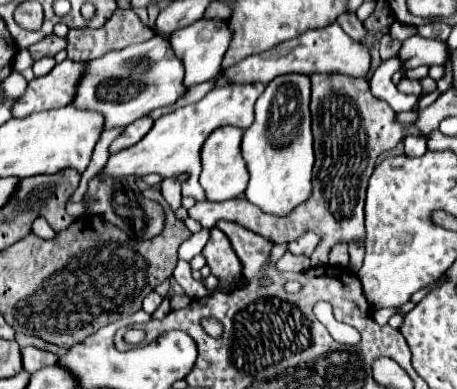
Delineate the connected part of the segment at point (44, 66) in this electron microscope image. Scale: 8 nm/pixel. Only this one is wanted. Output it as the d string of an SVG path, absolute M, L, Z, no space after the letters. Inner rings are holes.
M52 57L38 59L38 61L34 63L34 75L36 75L36 77L40 77L40 75L46 75L46 73L50 73L50 71L54 69L54 65L56 65L56 61L54 61Z

